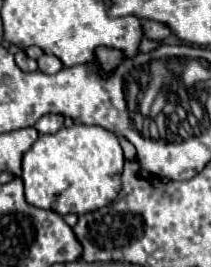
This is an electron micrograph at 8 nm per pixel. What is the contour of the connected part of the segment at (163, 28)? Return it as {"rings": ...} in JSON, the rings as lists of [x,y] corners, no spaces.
{"rings":[[[145,19],[143,21],[143,35],[147,39],[153,39],[153,41],[163,41],[165,37],[171,35],[171,29],[167,25],[163,25],[163,23],[155,23],[155,21]]]}

